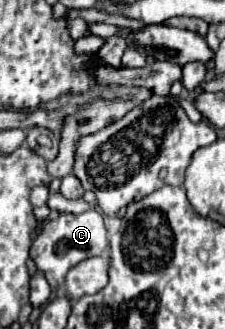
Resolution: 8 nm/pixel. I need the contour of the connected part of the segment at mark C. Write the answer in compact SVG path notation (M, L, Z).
M90 209L80 215L64 213L56 221L48 221L42 229L42 233L36 237L36 241L30 247L30 257L34 259L36 267L44 271L48 283L52 289L58 289L64 283L66 273L78 265L84 259L98 257L106 251L108 247L108 237L106 237L106 227L102 221L102 215L96 209Z

